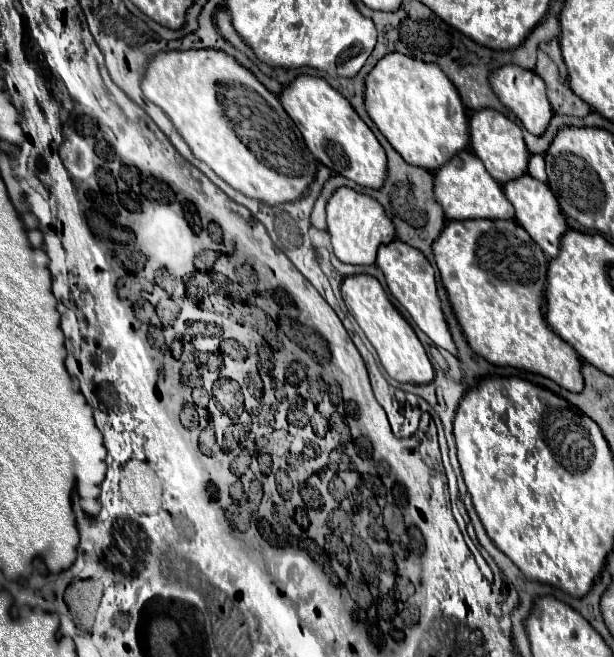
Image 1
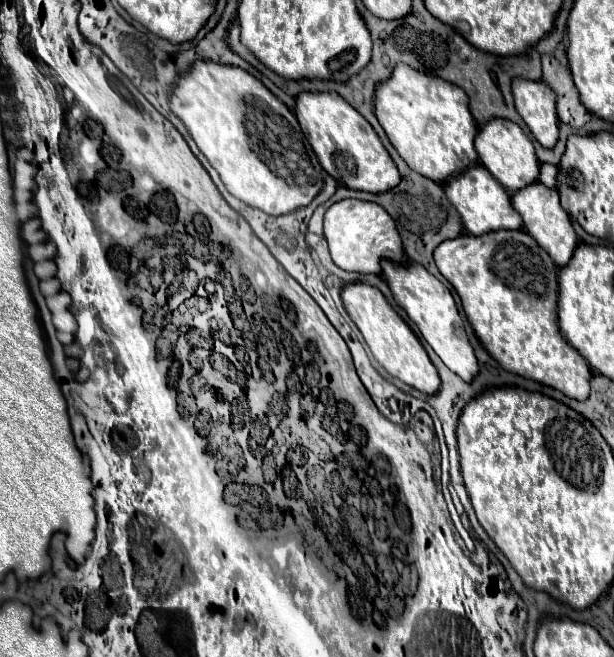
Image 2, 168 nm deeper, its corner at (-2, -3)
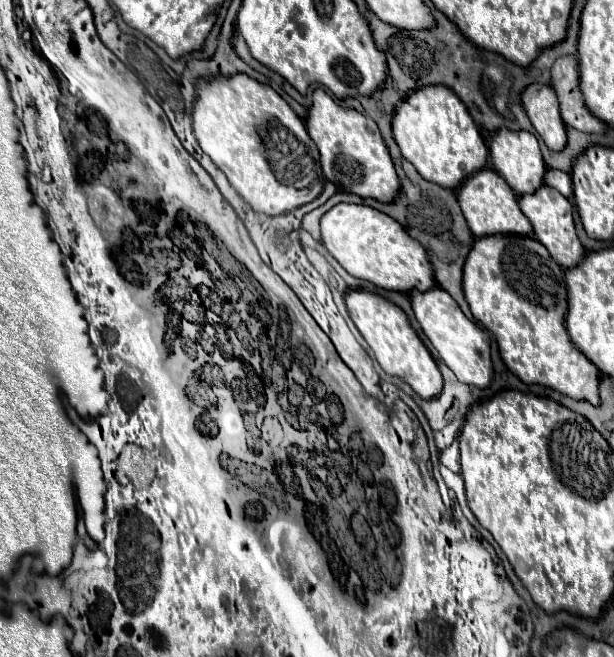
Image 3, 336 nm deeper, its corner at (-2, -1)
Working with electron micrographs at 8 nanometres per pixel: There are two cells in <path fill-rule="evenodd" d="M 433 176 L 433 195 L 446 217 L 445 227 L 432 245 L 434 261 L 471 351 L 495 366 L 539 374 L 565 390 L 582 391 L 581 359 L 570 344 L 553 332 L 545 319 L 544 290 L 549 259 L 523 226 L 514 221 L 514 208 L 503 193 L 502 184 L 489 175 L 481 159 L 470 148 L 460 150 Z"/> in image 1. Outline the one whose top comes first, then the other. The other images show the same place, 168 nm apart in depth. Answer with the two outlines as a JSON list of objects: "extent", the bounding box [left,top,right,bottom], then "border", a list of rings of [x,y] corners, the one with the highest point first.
[{"extent":[433,148,514,221],"border":[[[470,148],[460,150],[453,158],[437,169],[433,195],[445,214],[446,221],[469,219],[514,219],[511,202],[503,193],[502,184],[496,182],[485,169],[481,159]]]},{"extent":[433,219,582,393],"border":[[[514,219],[446,221],[433,242],[433,256],[453,314],[473,353],[495,366],[539,374],[573,393],[582,391],[582,361],[545,319],[544,290],[548,261],[540,246]]]}]

